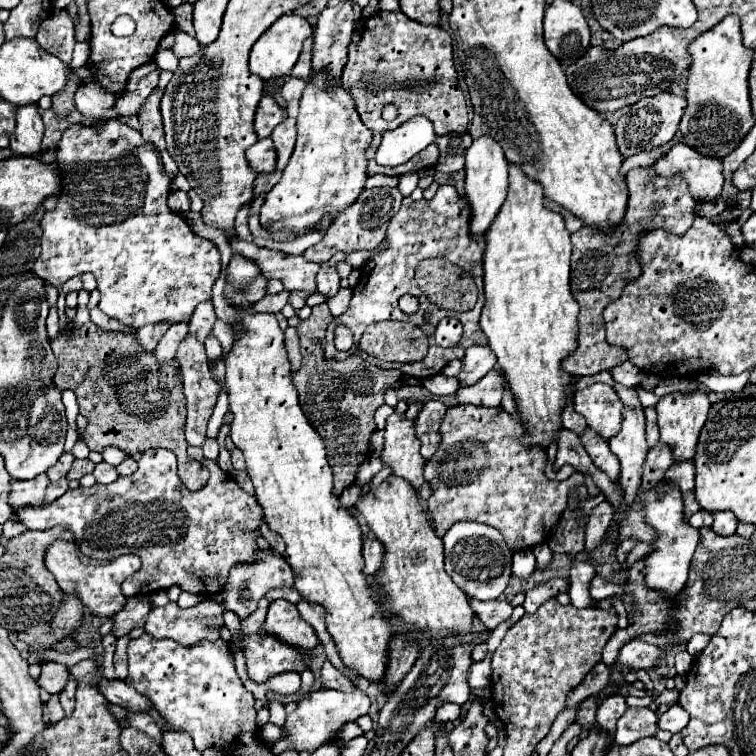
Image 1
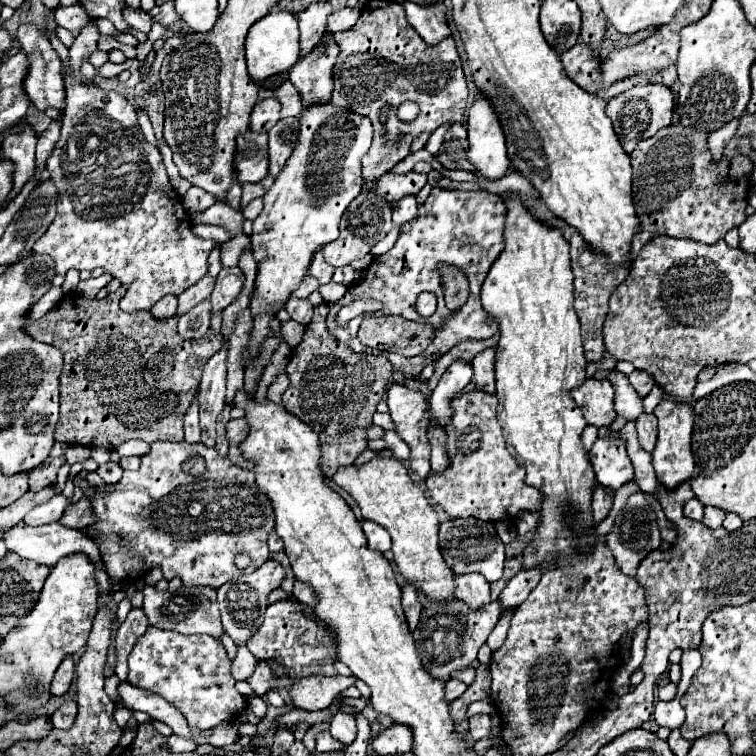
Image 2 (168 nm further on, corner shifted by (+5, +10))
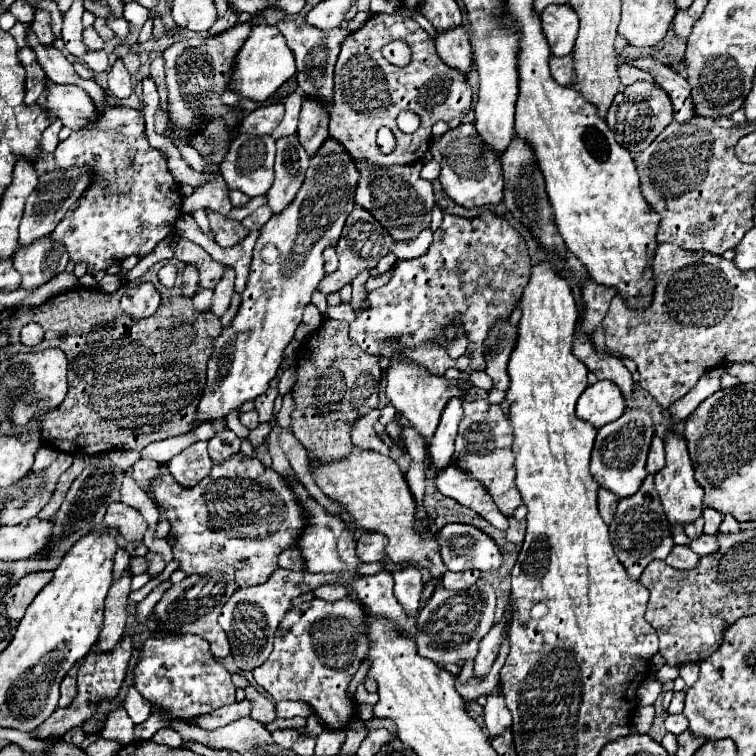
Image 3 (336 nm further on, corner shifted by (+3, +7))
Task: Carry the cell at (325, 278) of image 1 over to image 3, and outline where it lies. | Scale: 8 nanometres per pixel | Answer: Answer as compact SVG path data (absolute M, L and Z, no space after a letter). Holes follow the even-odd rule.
M330 247L330 249L324 251L324 271L326 271L326 275L334 273L336 267L338 267L338 257L336 257L336 251Z

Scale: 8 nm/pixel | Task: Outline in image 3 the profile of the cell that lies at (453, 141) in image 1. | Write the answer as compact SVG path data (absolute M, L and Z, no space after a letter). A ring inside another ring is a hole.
M462 123L432 141L432 159L442 167L440 183L448 197L464 207L484 207L502 201L502 167L496 155L478 137L472 123Z

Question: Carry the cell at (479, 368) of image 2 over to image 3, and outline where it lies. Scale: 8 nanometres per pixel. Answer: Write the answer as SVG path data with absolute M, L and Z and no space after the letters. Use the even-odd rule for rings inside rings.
M508 321L496 323L494 331L490 331L486 339L486 349L488 349L486 373L492 377L494 389L506 391L510 387L506 363L508 363L514 343L516 343L516 327L512 327Z

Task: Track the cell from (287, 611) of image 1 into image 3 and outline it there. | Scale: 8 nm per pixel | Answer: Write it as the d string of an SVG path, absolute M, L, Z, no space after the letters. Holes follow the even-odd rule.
M322 599L306 601L288 609L274 635L270 657L252 671L256 683L264 687L274 701L306 701L326 727L342 729L356 717L354 703L346 697L346 687L366 657L366 623L364 609L354 599L328 603Z

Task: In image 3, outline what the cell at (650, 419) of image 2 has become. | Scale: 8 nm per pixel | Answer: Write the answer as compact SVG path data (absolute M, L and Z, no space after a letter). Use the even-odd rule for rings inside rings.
M658 435L652 437L652 445L648 451L648 461L646 461L646 471L656 473L664 467L664 443Z

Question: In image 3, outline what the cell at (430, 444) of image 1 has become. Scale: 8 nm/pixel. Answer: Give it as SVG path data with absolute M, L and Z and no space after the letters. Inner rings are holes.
M448 465L436 473L434 481L442 495L452 497L460 505L474 509L478 515L482 515L494 527L498 527L502 531L508 529L508 519L496 509L492 497L488 497L488 491L466 471L460 471L458 467Z

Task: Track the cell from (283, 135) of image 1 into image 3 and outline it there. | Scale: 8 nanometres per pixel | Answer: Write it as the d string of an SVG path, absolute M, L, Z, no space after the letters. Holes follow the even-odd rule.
M288 135L276 141L276 179L270 187L268 207L272 213L280 213L298 193L304 173L308 169L308 153L300 147L298 135Z

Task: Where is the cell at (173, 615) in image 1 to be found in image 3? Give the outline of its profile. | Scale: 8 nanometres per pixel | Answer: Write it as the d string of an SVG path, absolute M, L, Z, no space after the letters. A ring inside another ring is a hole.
M226 567L220 571L222 577L210 577L210 575L190 575L182 579L180 583L172 585L162 599L154 607L154 615L158 621L170 631L170 633L192 633L210 643L210 651L216 659L224 659L230 655L230 645L224 635L224 629L218 625L220 607L228 601L228 597L236 591L234 583L234 569Z

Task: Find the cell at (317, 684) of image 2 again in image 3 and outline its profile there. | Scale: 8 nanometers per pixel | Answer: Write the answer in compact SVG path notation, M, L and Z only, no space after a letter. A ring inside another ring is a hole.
M280 701L276 703L276 715L290 719L290 717L310 717L314 709L304 701Z

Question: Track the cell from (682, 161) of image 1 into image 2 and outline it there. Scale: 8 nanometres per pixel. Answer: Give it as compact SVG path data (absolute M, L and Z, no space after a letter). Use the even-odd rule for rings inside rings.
M730 120L722 128L718 128L714 134L710 134L708 146L710 146L710 152L712 154L718 154L718 156L722 154L722 148L732 140L732 136L736 132L736 126L738 126L738 120Z

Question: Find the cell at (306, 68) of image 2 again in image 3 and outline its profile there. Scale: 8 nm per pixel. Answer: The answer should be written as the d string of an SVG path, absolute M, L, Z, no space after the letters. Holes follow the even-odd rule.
M304 97L300 123L298 123L298 137L310 157L318 151L318 147L328 137L328 107L324 107L320 99Z

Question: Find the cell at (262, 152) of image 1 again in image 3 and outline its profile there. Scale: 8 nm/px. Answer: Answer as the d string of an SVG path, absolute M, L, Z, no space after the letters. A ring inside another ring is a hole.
M238 133L230 143L230 149L228 149L224 161L220 163L220 173L222 173L224 181L228 183L228 187L238 189L250 197L264 195L274 181L274 151L276 149L274 149L272 135Z

